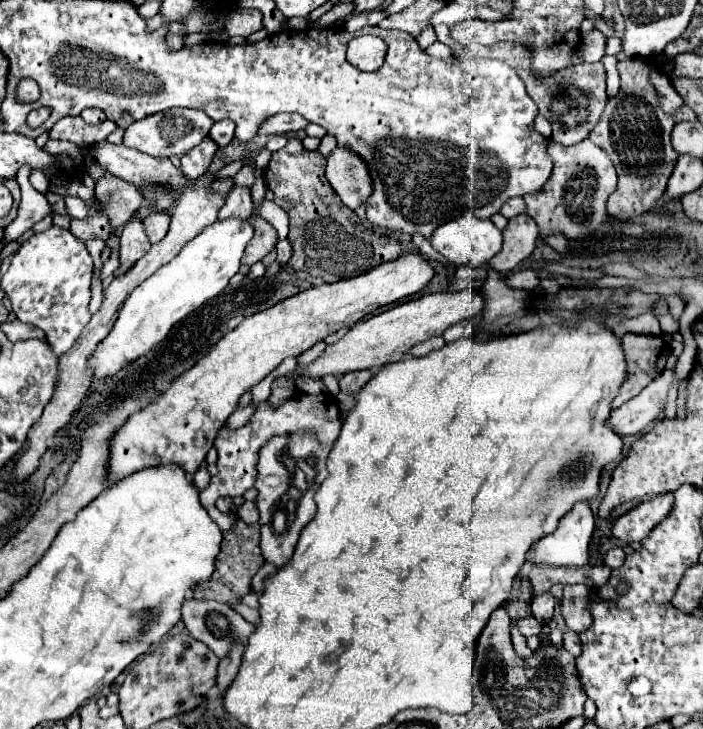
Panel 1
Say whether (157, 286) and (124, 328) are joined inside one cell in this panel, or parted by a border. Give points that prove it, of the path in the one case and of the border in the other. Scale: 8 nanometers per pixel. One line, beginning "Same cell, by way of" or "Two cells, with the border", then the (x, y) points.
Same cell, by way of (142, 308)

